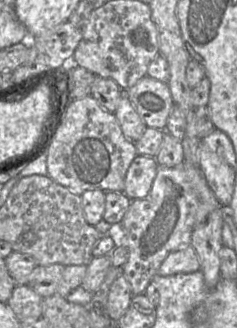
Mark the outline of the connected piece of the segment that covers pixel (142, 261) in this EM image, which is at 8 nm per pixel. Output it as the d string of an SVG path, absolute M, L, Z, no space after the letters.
M184 161L176 167L158 167L149 193L143 198L131 199L120 225L122 241L128 250L123 276L132 294L144 293L153 277L171 253L190 246L192 232L204 223L208 215L220 208L220 203L209 187L199 166Z

